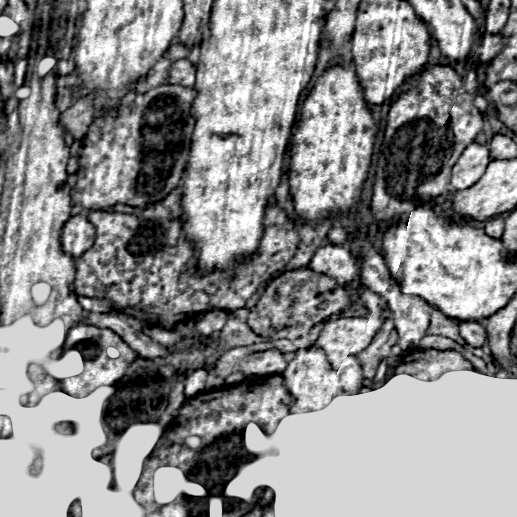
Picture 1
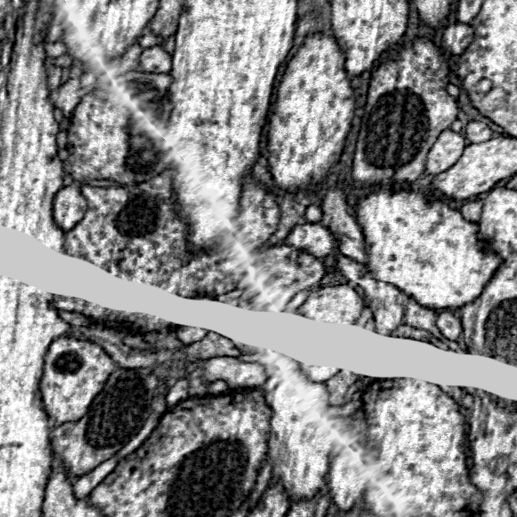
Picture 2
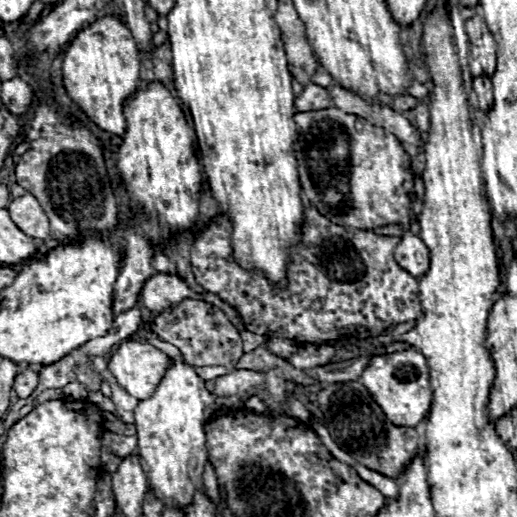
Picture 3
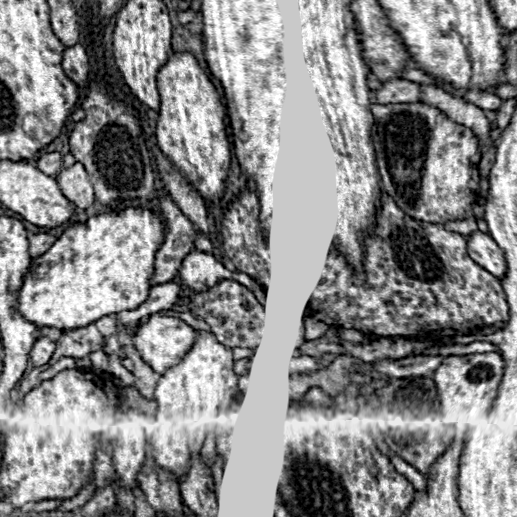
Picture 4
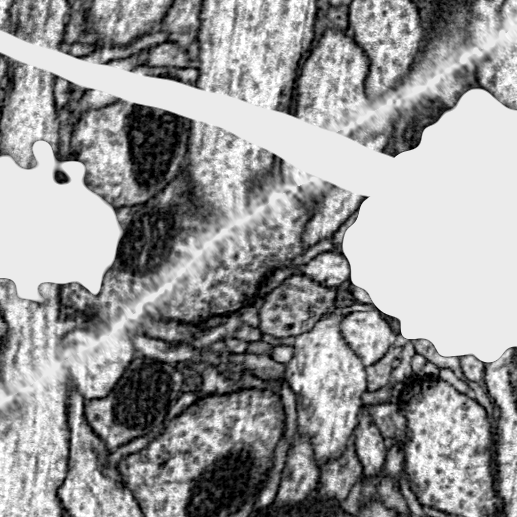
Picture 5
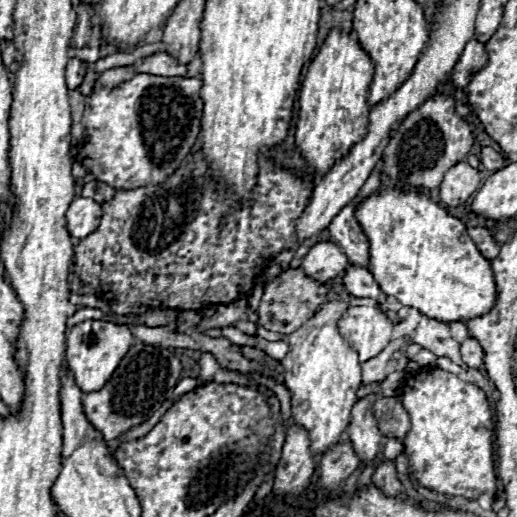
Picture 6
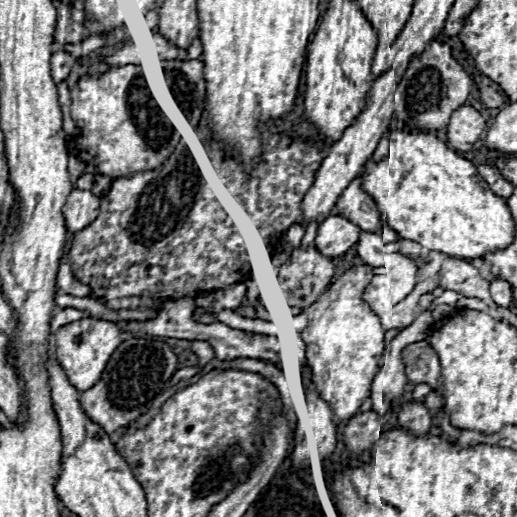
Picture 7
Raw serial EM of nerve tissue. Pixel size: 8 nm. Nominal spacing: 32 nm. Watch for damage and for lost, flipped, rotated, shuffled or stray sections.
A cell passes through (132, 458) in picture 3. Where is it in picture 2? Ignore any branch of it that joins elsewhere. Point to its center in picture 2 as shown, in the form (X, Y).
(348, 476)

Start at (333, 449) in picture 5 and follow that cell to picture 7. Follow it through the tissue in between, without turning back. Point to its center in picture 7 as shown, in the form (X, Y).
(344, 341)

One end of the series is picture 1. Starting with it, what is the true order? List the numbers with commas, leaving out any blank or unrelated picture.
1, 2, 3, 4, 5, 6, 7

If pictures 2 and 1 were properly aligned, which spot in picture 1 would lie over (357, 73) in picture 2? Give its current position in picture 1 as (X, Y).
(376, 104)

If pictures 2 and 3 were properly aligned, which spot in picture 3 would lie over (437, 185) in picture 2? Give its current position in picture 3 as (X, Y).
(37, 248)

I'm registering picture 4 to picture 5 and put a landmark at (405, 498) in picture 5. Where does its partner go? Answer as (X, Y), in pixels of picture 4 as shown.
(90, 493)

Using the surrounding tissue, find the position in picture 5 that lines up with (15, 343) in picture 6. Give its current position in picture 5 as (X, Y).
(3, 362)

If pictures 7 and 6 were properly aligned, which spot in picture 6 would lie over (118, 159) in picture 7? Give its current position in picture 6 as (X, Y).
(122, 169)

